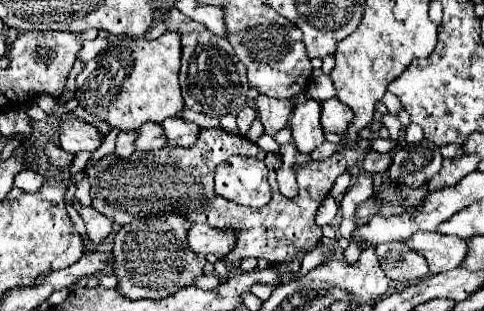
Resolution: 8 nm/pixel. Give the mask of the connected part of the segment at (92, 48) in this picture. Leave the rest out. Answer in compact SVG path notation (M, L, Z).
M97 37L94 40L87 40L83 43L83 49L79 51L77 59L79 61L89 61L99 54L99 51L104 51L107 48L108 40Z

